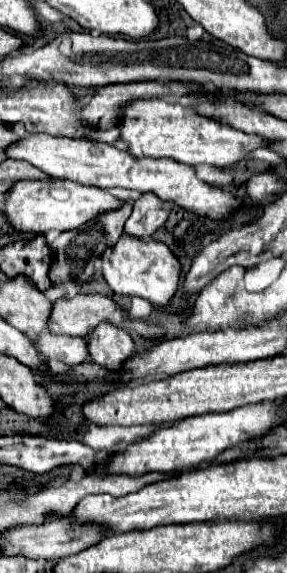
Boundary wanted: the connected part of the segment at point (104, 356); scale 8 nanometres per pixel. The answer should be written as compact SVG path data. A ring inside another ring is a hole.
M101 323L97 329L93 329L87 341L89 341L91 359L111 373L121 371L123 361L135 355L135 343L129 337L129 333L109 323Z

